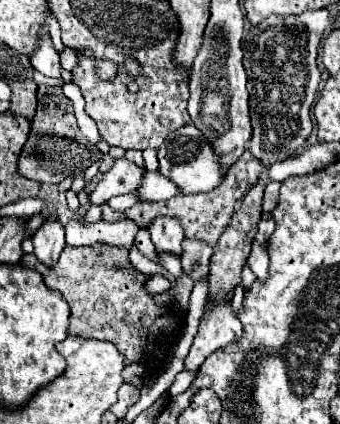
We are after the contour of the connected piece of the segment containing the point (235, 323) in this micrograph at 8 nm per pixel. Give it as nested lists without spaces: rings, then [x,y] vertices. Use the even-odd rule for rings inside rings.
[[[217,306],[211,312],[205,312],[199,324],[199,332],[193,340],[193,346],[185,358],[185,370],[195,372],[205,362],[205,358],[219,348],[225,348],[241,340],[243,326],[239,318],[231,312],[229,306]]]

